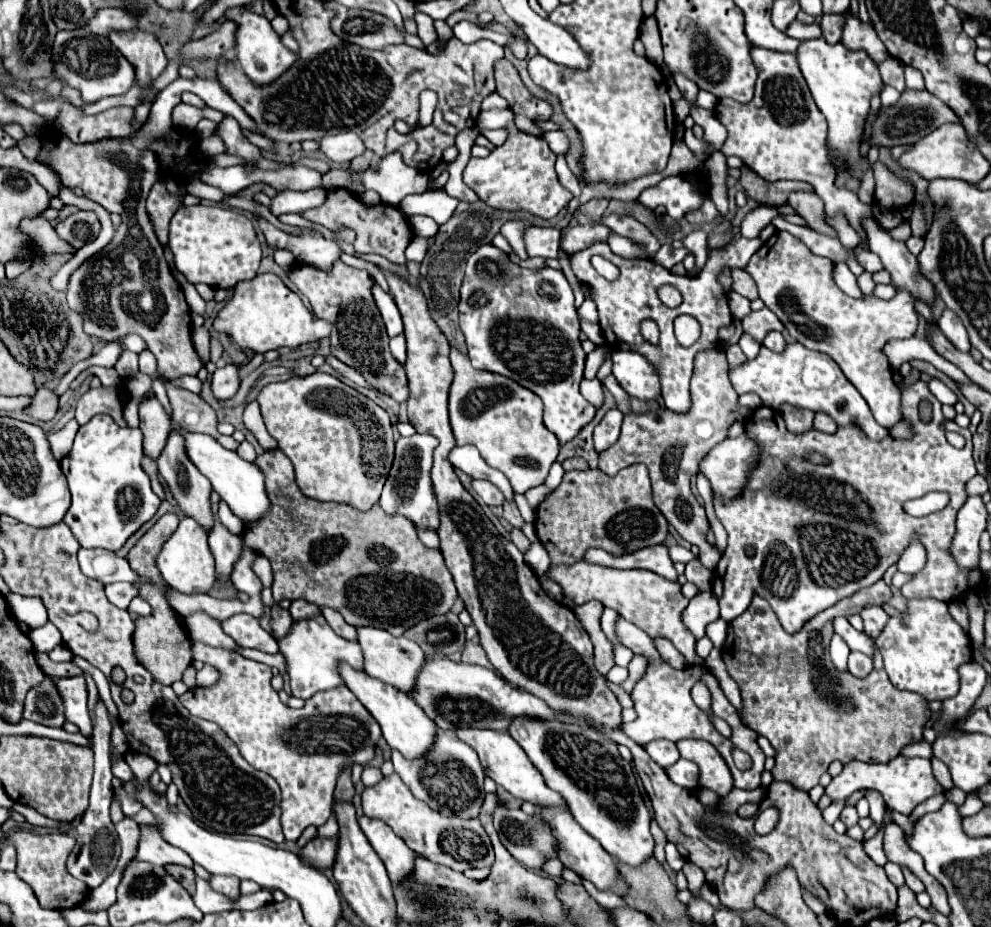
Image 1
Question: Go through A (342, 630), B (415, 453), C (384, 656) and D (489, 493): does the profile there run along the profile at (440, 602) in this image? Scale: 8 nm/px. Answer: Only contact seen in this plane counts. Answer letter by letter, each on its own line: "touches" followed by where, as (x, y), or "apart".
A: touches (340, 614)
B: touches (396, 514)
C: touches (381, 629)
D: apart

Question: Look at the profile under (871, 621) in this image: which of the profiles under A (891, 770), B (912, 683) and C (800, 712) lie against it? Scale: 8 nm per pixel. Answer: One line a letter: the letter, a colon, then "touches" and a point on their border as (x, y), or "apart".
A: apart
B: touches (883, 628)
C: touches (869, 605)

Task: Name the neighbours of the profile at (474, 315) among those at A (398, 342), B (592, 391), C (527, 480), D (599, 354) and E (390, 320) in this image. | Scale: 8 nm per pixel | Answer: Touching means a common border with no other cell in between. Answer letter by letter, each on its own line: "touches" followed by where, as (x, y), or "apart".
A: apart
B: touches (584, 397)
C: touches (523, 387)
D: touches (583, 366)
E: apart

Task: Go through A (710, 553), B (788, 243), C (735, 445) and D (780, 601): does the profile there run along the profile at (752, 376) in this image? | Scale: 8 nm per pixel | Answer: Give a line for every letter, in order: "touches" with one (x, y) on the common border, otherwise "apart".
A: touches (731, 382)
B: touches (847, 379)
C: apart
D: touches (863, 433)

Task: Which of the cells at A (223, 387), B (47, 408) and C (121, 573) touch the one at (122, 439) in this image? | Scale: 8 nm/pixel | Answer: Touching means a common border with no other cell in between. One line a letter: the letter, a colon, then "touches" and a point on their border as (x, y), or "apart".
A: apart
B: apart
C: touches (98, 547)

